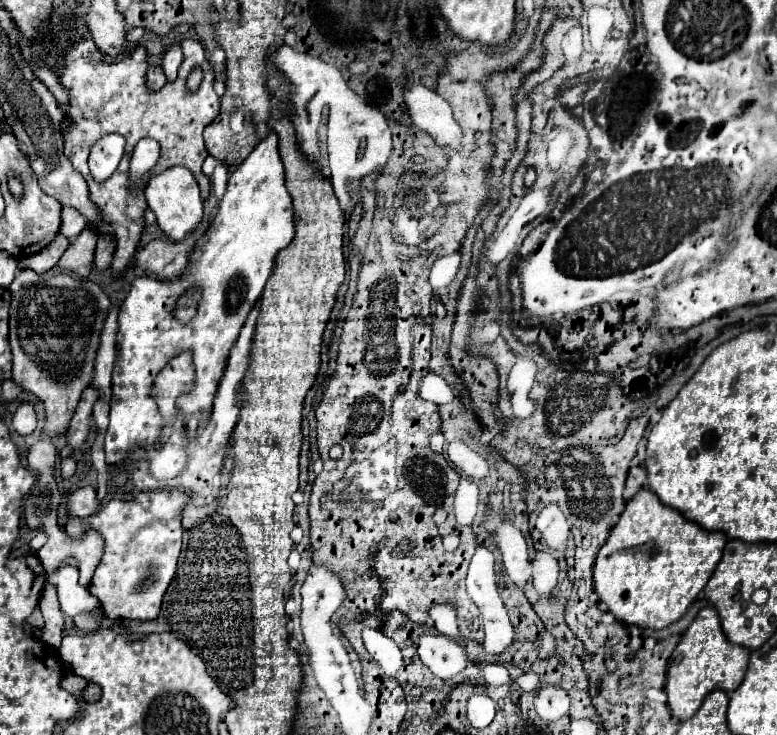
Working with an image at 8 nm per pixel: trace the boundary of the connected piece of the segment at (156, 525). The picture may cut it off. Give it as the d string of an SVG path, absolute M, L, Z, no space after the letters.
M178 489L140 491L132 501L112 501L88 519L68 517L64 529L70 535L82 535L88 525L104 537L104 557L88 589L102 603L108 619L150 621L158 617L162 597L176 573L176 561L182 549L182 509L186 503L188 495Z

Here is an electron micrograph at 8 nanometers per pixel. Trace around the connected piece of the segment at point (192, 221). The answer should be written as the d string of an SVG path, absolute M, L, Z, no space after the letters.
M170 167L170 169L154 175L148 181L144 195L146 195L148 207L154 211L156 219L158 219L160 229L172 241L182 241L184 237L194 233L198 229L198 225L202 223L202 217L204 217L202 203L204 201L200 197L200 189L198 189L194 175L186 167Z

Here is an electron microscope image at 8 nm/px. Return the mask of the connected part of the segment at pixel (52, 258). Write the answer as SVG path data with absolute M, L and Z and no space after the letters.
M58 235L52 245L44 247L42 251L38 251L38 253L26 257L26 259L20 259L20 269L30 267L30 269L34 269L36 273L42 275L42 273L50 271L50 269L58 263L62 251L64 251L68 245L70 245L70 241L68 241L64 235Z

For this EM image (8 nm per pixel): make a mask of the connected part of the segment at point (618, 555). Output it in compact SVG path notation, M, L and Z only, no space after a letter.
M640 489L628 503L624 513L620 515L616 527L610 531L608 541L602 545L596 563L594 563L594 587L598 593L598 601L606 611L614 613L618 621L628 625L638 625L644 629L664 629L676 623L696 595L704 589L710 575L714 573L724 545L726 535L720 531L706 531L698 523L688 521L680 511L666 507L654 491Z

